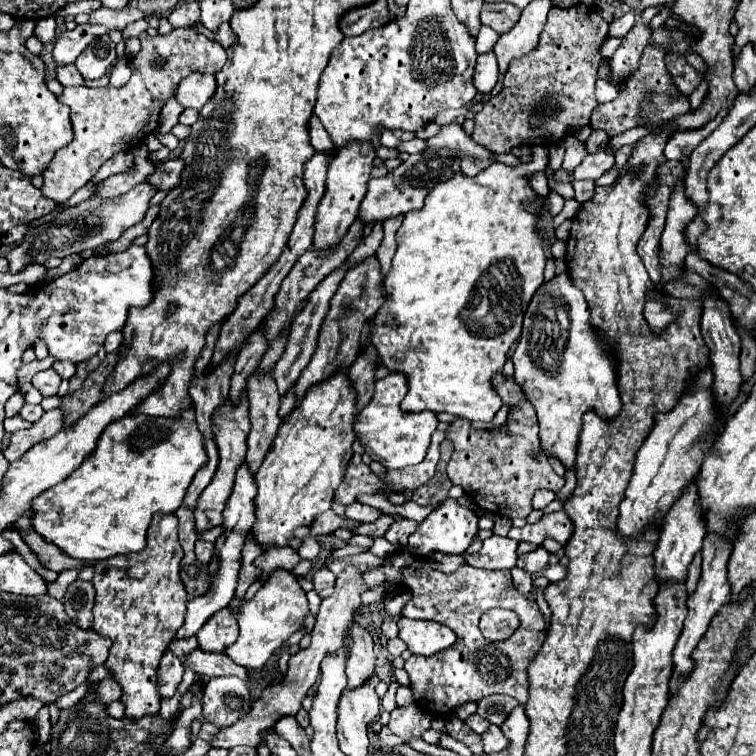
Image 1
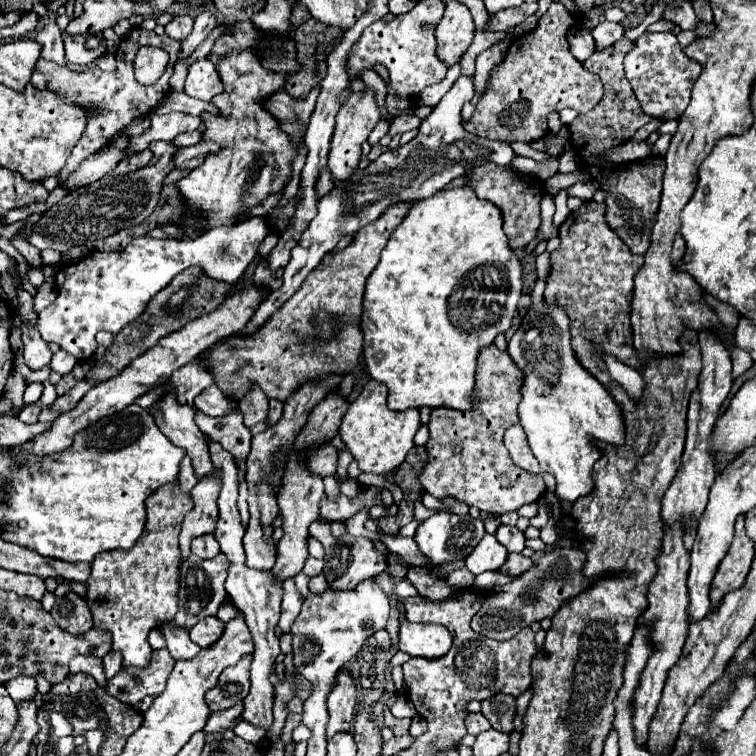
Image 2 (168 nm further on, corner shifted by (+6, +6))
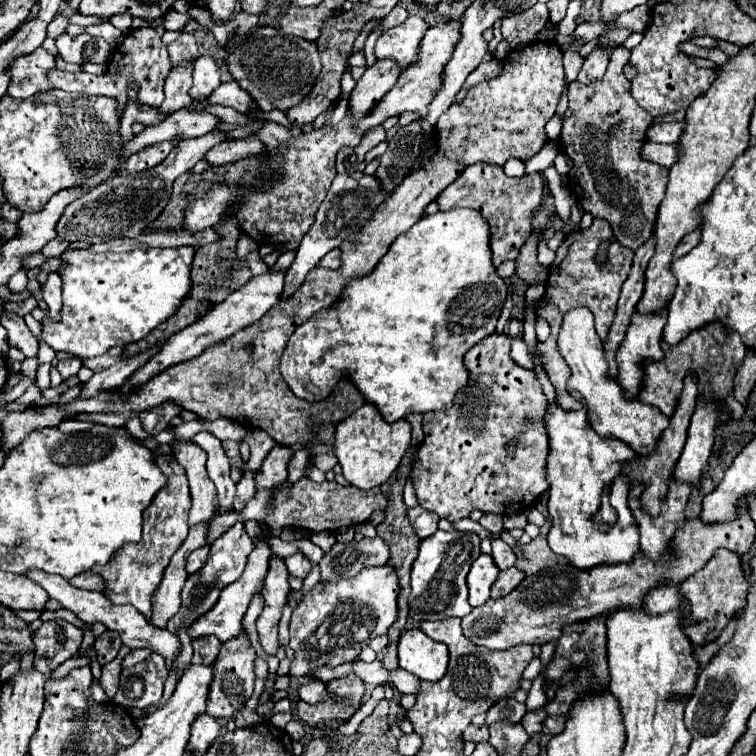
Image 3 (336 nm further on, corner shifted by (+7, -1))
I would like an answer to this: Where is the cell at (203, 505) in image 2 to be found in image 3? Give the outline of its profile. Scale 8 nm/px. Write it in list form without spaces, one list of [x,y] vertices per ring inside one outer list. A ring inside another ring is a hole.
[[[195,525],[195,529],[189,529],[189,535],[185,543],[179,547],[179,551],[171,557],[169,567],[165,569],[163,581],[159,583],[155,595],[153,595],[153,615],[149,619],[151,625],[165,629],[169,619],[179,613],[181,609],[181,589],[187,579],[185,573],[185,561],[191,551],[203,545],[203,537],[207,533],[207,525]]]

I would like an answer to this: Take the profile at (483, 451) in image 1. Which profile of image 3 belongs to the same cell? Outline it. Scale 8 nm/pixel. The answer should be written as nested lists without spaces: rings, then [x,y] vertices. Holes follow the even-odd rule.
[[[493,333],[479,341],[473,349],[465,353],[465,369],[469,373],[467,385],[457,391],[451,409],[429,411],[423,415],[423,433],[425,439],[419,445],[417,463],[411,471],[411,481],[415,489],[415,497],[421,507],[437,513],[447,521],[465,519],[471,511],[479,509],[483,513],[499,513],[511,515],[525,507],[531,507],[535,499],[549,489],[545,479],[545,461],[549,453],[549,439],[543,427],[543,413],[547,409],[547,399],[541,391],[541,385],[533,371],[523,369],[511,359],[511,341],[505,333]],[[485,409],[483,427],[473,429],[477,413]],[[517,439],[517,449],[507,453],[505,445]]]

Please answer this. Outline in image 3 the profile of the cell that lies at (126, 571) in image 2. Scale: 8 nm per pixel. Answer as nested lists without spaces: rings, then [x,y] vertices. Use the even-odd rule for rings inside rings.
[[[155,455],[157,467],[167,477],[167,483],[157,491],[151,505],[143,515],[143,537],[139,543],[127,543],[117,553],[113,553],[107,565],[95,565],[93,571],[105,579],[105,595],[111,603],[129,603],[145,617],[151,617],[151,593],[155,585],[159,585],[159,577],[163,577],[163,569],[169,565],[173,553],[185,541],[187,529],[187,509],[191,509],[189,485],[185,477],[185,469],[179,467],[175,455]]]

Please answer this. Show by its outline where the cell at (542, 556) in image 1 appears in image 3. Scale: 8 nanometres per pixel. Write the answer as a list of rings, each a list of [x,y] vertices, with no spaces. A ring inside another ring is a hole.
[[[511,567],[507,571],[501,571],[499,577],[497,577],[497,581],[491,587],[491,597],[499,599],[499,597],[509,595],[523,579],[525,579],[525,575],[519,573],[519,569],[515,569],[515,567]]]

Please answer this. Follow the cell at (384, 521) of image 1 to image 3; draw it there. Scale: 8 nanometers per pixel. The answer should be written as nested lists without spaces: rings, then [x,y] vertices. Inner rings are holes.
[[[301,477],[297,483],[281,483],[279,487],[275,487],[273,491],[267,489],[259,489],[251,501],[241,509],[241,511],[229,511],[223,515],[217,515],[215,519],[209,521],[209,529],[207,529],[207,545],[213,545],[213,541],[217,541],[227,529],[231,529],[237,521],[261,521],[267,527],[297,527],[297,529],[305,529],[309,533],[317,533],[317,531],[329,531],[329,533],[337,533],[343,531],[347,527],[359,525],[369,521],[373,511],[385,509],[387,501],[383,497],[383,493],[379,491],[379,487],[371,489],[371,491],[361,491],[355,487],[341,487],[335,481],[323,481],[323,483],[315,483],[309,477]]]

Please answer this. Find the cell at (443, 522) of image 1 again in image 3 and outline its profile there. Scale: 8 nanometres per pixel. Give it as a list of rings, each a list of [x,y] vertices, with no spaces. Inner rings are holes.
[[[437,531],[419,545],[419,555],[411,569],[409,617],[415,621],[437,621],[447,617],[465,617],[471,611],[467,601],[467,573],[479,557],[479,537],[463,531]]]

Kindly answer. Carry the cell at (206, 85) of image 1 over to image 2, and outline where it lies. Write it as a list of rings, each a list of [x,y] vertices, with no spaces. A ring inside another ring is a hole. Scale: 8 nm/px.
[[[202,58],[194,62],[188,68],[188,78],[186,78],[186,90],[188,96],[210,102],[216,94],[222,92],[222,82],[220,76],[216,74],[216,66],[210,58]]]

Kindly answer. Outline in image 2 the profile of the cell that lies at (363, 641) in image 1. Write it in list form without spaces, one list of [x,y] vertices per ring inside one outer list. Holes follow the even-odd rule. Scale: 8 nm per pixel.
[[[340,672],[336,678],[336,686],[332,690],[332,694],[328,696],[328,712],[330,712],[330,720],[328,720],[328,738],[332,738],[332,734],[350,728],[350,722],[354,718],[356,712],[356,698],[358,698],[358,684],[352,678],[350,672]]]

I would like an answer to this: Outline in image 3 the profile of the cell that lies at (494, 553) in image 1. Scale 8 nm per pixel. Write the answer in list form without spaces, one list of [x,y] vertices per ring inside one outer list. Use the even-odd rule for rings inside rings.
[[[479,555],[467,575],[469,585],[469,603],[471,607],[481,607],[489,599],[489,589],[495,583],[499,569],[495,567],[491,555]]]

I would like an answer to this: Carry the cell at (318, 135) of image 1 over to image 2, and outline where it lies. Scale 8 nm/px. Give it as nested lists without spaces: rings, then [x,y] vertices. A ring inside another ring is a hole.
[[[316,84],[308,98],[290,98],[284,90],[280,90],[280,94],[276,94],[276,98],[272,98],[272,102],[268,102],[268,110],[272,110],[272,114],[276,114],[276,118],[280,120],[300,120],[304,124],[310,122],[310,116],[314,112],[314,102],[318,98],[320,92],[320,84]]]

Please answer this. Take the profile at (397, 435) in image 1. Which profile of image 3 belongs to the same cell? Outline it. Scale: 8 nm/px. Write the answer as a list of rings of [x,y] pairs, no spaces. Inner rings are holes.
[[[365,403],[359,407],[347,421],[341,421],[335,429],[335,455],[341,465],[343,477],[357,489],[369,491],[377,485],[383,485],[399,467],[401,457],[405,455],[411,441],[411,425],[401,419],[395,423],[385,423],[381,413],[371,405]]]

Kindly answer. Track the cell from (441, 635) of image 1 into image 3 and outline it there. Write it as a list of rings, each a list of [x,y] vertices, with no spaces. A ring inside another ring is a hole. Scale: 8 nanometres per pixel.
[[[409,629],[399,639],[399,667],[423,681],[439,681],[447,673],[449,649],[431,641],[421,629]]]

